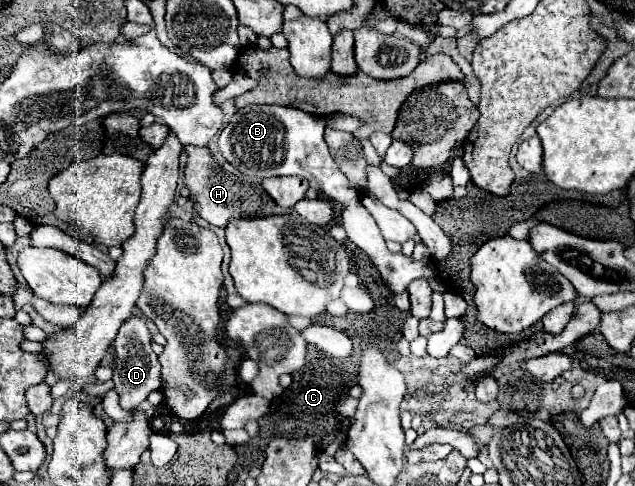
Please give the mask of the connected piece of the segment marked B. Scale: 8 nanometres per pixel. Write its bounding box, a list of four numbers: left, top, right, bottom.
[220,106,436,294]

